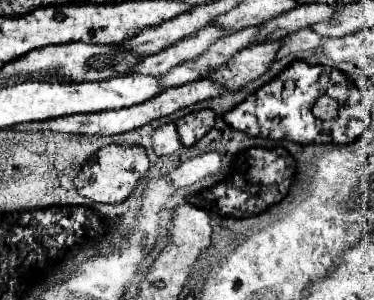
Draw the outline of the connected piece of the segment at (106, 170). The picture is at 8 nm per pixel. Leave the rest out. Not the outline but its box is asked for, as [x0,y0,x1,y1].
[74,145,148,203]

